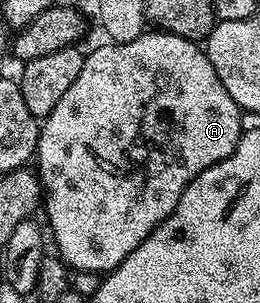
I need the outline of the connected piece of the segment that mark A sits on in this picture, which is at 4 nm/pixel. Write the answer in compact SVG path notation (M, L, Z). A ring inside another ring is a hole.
M145 31L135 40L127 43L106 42L90 51L84 56L80 76L73 84L69 85L69 90L61 96L61 101L53 105L53 113L49 113L46 119L42 120L39 128L39 145L37 148L37 178L43 188L43 199L45 200L45 211L47 207L47 223L49 235L55 238L55 247L58 258L72 272L75 271L103 271L110 273L114 271L141 241L146 239L167 220L169 213L177 209L177 201L181 201L181 193L185 193L188 185L200 175L205 169L224 160L233 149L236 148L237 141L243 132L241 117L242 108L236 105L225 87L221 84L221 79L217 76L212 62L209 61L202 46L192 39L181 38L171 32Z

